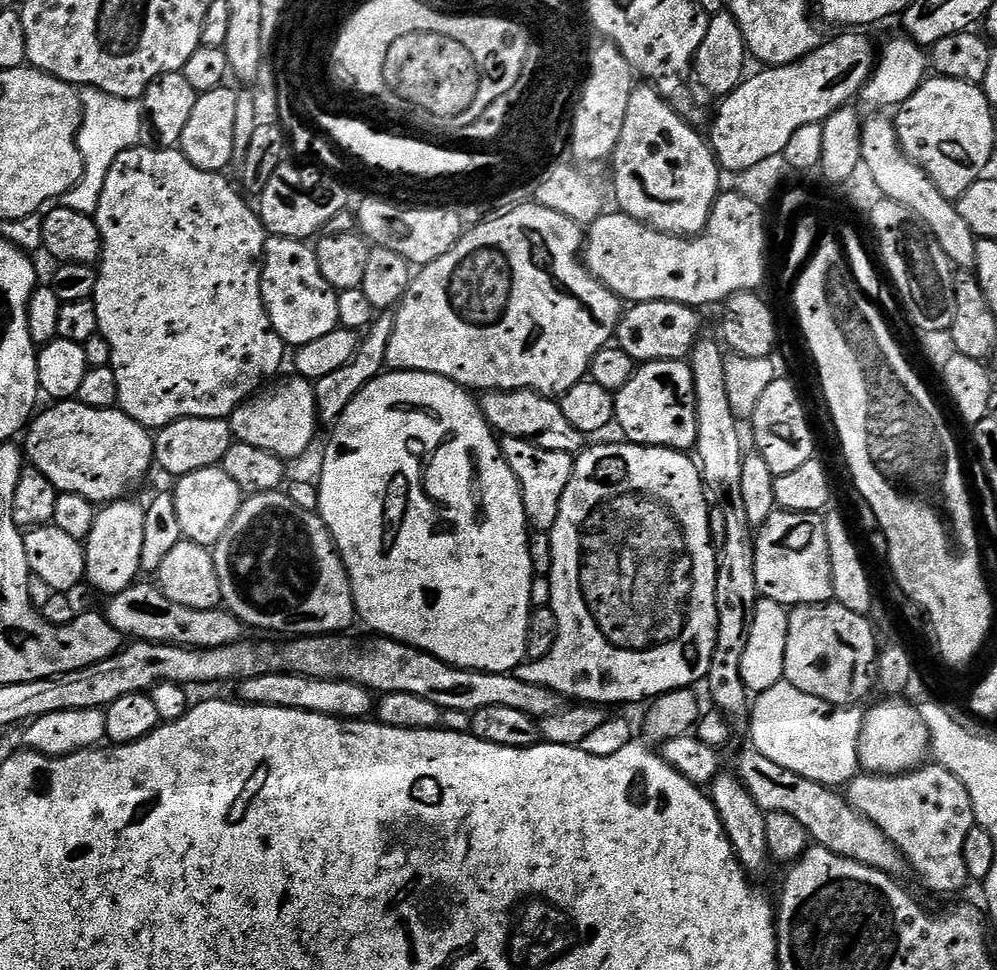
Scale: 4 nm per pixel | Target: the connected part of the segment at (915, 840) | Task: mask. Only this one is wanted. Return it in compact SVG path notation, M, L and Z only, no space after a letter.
M928 762L911 772L901 772L894 776L857 774L846 785L846 799L904 855L910 868L928 879L928 884L934 891L956 892L963 884L969 883L968 871L964 865L964 843L966 834L970 834L974 826L972 799L966 786L962 786L962 782L958 782L950 770L941 764Z

